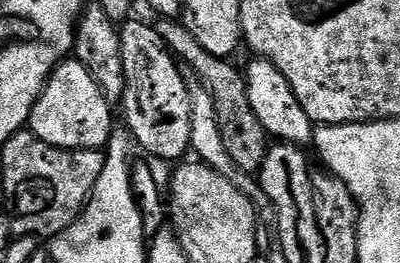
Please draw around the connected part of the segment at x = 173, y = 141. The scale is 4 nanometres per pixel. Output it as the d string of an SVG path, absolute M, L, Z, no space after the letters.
M128 19L119 30L121 55L125 59L125 91L121 108L127 129L147 153L163 161L179 163L191 147L191 100L187 77L154 24Z

